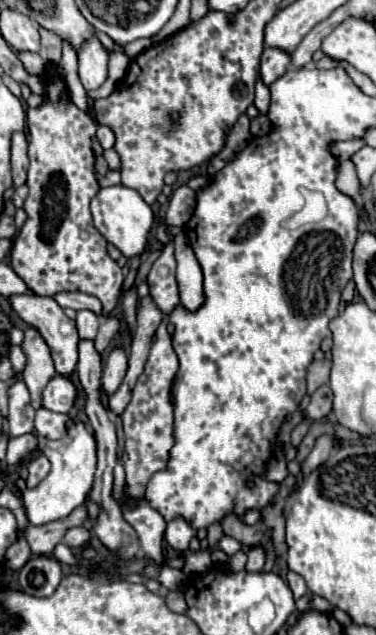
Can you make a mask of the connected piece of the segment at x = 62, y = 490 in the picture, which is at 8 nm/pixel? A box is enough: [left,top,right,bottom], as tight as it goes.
[16,423,96,525]

